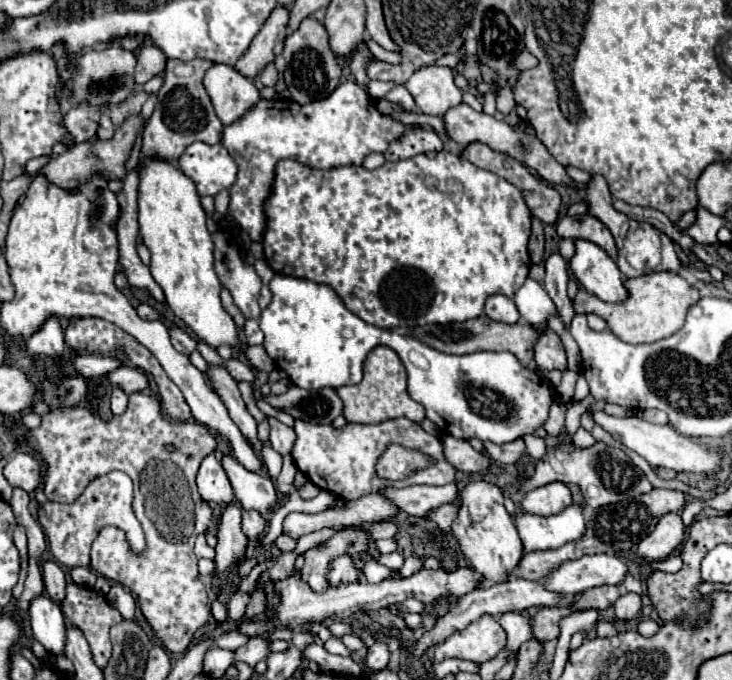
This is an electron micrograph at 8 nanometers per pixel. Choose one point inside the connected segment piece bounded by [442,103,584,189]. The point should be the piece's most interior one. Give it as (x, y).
(463, 125)

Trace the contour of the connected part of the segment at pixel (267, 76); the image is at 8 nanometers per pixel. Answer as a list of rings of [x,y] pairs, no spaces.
[[[274,63],[274,65],[266,65],[266,69],[262,69],[262,73],[258,73],[256,81],[262,83],[262,87],[274,87],[276,81],[278,81],[278,69],[276,69],[276,63]]]

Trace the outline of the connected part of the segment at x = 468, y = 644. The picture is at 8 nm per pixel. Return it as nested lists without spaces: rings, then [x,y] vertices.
[[[484,615],[478,623],[468,625],[464,631],[454,633],[444,643],[436,645],[434,661],[444,659],[466,659],[482,663],[492,659],[506,641],[506,631],[496,623],[494,617]]]

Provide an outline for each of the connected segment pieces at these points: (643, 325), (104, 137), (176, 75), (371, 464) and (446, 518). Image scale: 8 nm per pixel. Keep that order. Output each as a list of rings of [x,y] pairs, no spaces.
[[[648,273],[626,279],[628,297],[622,303],[604,303],[596,295],[580,289],[574,299],[574,311],[582,315],[598,315],[608,323],[608,329],[626,343],[654,343],[674,335],[686,319],[686,311],[700,299],[700,293],[688,285],[678,273]]]
[[[102,115],[102,119],[100,119],[100,125],[98,125],[98,139],[100,141],[108,141],[110,137],[114,137],[114,125],[112,125],[112,121],[110,121],[110,117],[108,115]]]
[[[178,59],[166,61],[164,83],[156,95],[158,101],[156,101],[154,113],[148,125],[144,127],[144,145],[142,145],[140,159],[148,155],[156,155],[170,163],[176,163],[184,153],[184,149],[194,141],[202,141],[208,145],[220,143],[222,121],[216,117],[212,101],[202,85],[202,77],[210,65],[212,65],[210,61],[200,61],[200,59],[194,59],[188,63]]]
[[[390,419],[376,425],[356,425],[348,423],[342,429],[336,429],[332,425],[314,425],[308,421],[294,423],[294,431],[298,435],[292,457],[296,467],[308,475],[308,479],[334,495],[340,495],[346,501],[358,499],[368,493],[376,493],[382,487],[390,485],[390,479],[382,479],[376,473],[376,463],[386,451],[388,445],[396,443],[406,449],[420,451],[422,455],[428,455],[432,459],[442,459],[442,441],[436,435],[426,433],[418,423],[410,419]]]
[[[446,503],[446,505],[440,505],[438,509],[434,509],[434,513],[430,513],[430,517],[424,517],[424,519],[432,519],[434,523],[438,523],[438,527],[442,531],[450,531],[450,523],[456,517],[456,511],[458,511],[458,505]]]

